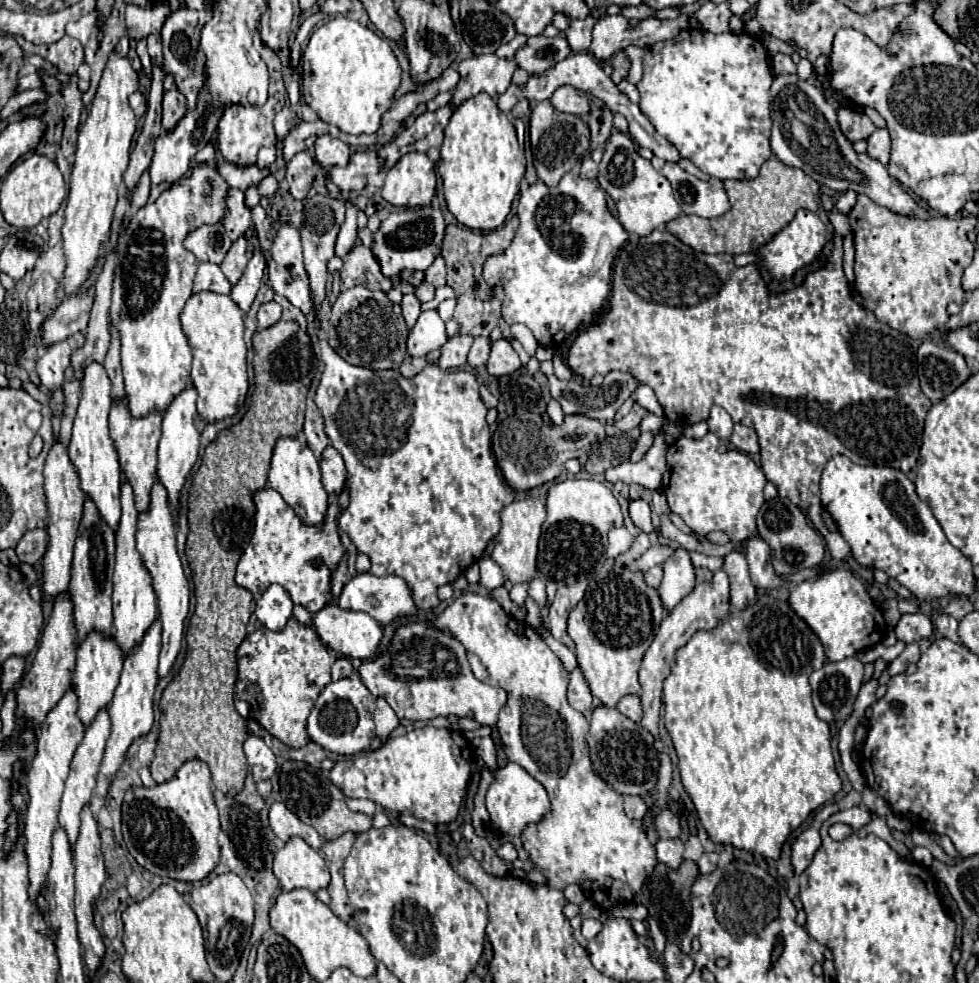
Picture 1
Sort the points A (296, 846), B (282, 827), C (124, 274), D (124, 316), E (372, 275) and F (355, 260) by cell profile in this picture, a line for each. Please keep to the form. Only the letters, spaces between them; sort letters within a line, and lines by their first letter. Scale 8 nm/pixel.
A
B
C D
E F

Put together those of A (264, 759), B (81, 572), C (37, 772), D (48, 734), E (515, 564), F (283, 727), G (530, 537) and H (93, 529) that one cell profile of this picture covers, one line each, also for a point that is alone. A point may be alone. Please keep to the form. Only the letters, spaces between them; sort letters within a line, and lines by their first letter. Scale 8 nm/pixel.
A
B H
C D
E G
F

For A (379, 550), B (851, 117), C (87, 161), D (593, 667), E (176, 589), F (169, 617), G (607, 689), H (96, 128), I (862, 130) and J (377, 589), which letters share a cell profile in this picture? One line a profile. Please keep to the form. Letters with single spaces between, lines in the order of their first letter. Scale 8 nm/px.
A
B I
C H
D G
E F
J

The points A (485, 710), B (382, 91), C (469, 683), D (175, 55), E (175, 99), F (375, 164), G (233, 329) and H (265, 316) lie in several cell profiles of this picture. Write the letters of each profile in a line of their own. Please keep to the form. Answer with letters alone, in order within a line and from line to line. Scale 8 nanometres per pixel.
A C
B
D
E
F
G
H

